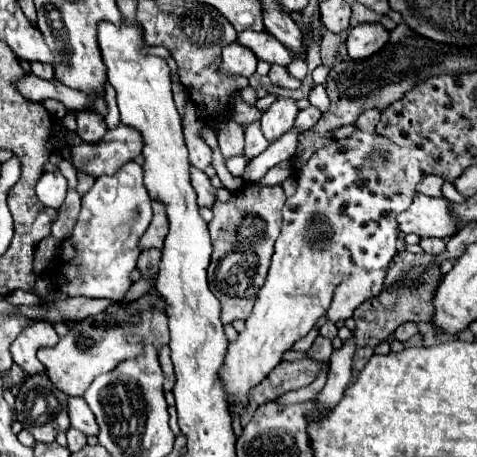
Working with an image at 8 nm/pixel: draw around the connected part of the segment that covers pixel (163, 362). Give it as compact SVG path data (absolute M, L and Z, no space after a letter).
M161 346L159 348L159 362L164 375L163 388L165 388L165 392L171 390L175 385L175 372L169 354L171 354L169 346Z

